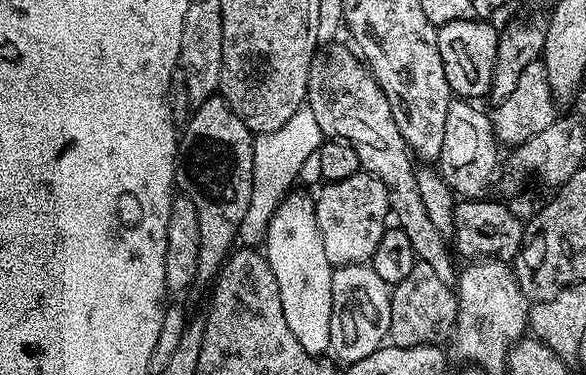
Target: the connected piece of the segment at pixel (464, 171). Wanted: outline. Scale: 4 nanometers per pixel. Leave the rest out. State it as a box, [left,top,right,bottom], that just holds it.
[437,98,499,201]

